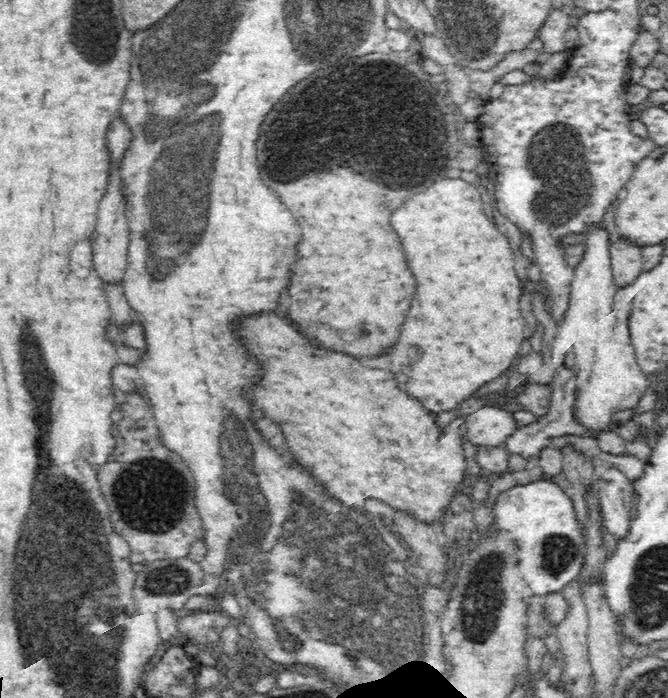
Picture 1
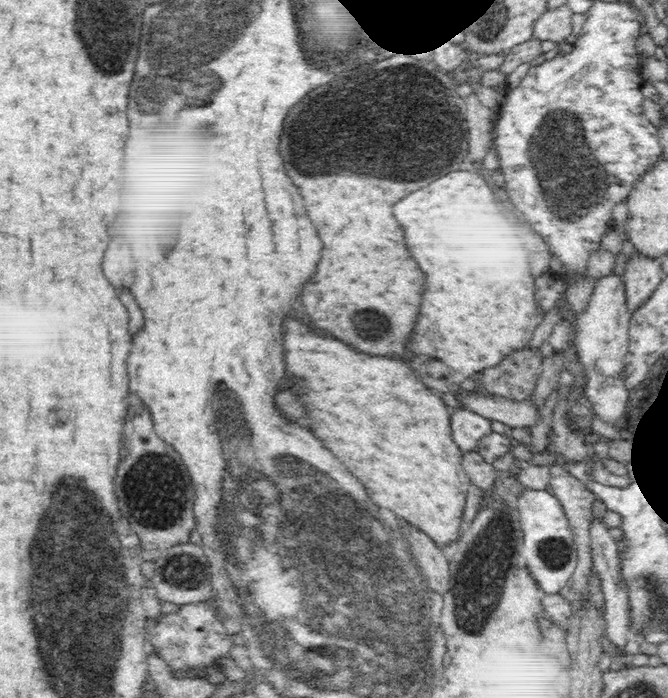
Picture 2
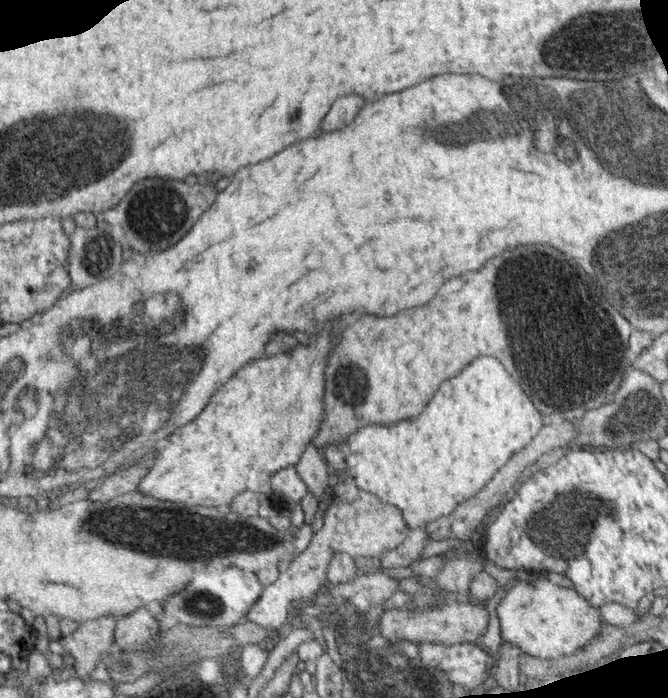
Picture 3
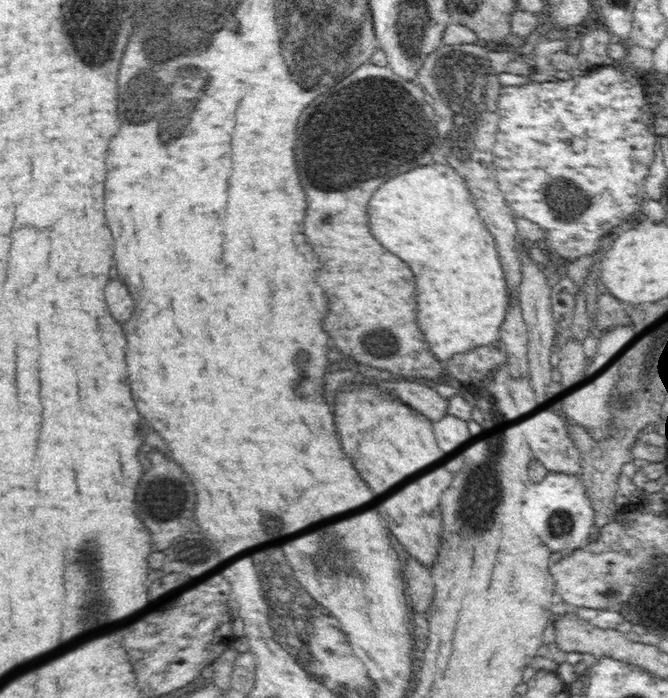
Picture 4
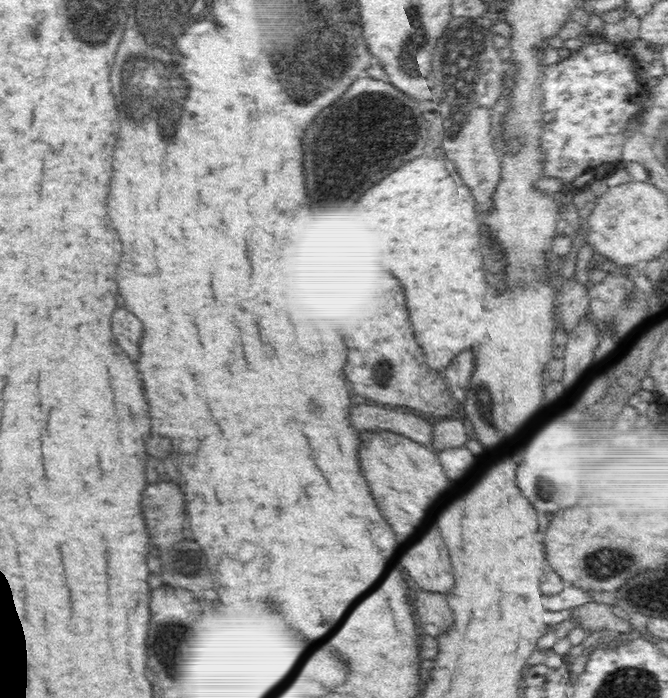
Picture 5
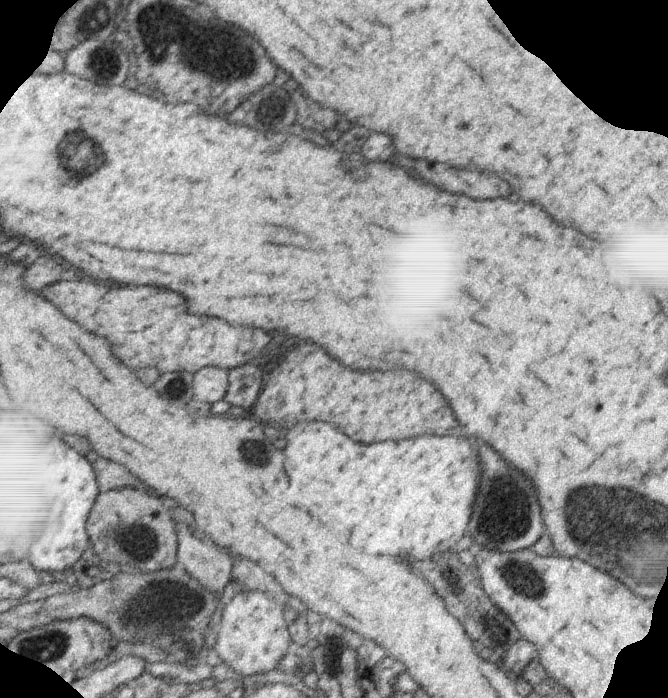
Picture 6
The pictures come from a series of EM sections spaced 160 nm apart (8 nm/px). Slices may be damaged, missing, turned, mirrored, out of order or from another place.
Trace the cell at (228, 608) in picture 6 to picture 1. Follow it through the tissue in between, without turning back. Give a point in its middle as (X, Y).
(660, 199)

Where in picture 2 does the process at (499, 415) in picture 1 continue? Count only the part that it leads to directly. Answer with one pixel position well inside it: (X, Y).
(467, 428)

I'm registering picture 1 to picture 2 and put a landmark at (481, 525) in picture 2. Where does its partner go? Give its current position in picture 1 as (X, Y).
(484, 520)

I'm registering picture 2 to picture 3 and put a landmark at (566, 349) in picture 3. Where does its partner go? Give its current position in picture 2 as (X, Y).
(399, 125)

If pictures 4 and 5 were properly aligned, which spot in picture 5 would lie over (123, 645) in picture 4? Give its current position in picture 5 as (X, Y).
(146, 691)

